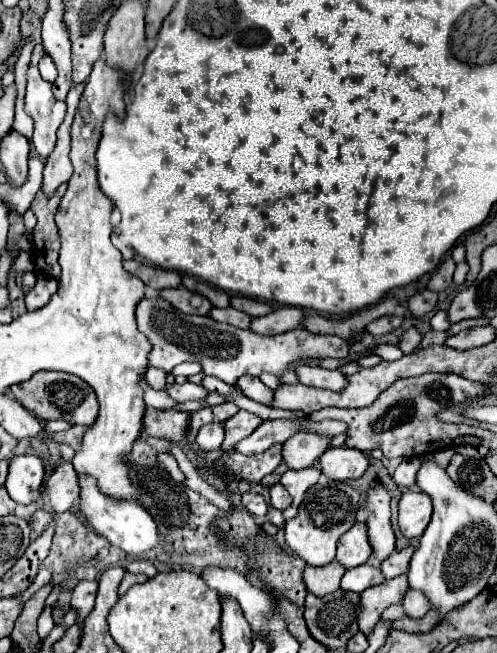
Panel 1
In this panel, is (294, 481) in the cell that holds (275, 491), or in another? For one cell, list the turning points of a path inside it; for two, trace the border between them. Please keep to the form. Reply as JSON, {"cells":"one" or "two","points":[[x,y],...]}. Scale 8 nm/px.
{"cells":"two","points":[[280,483],[286,487],[286,490],[288,490],[290,496],[292,497],[291,506],[282,511]]}

